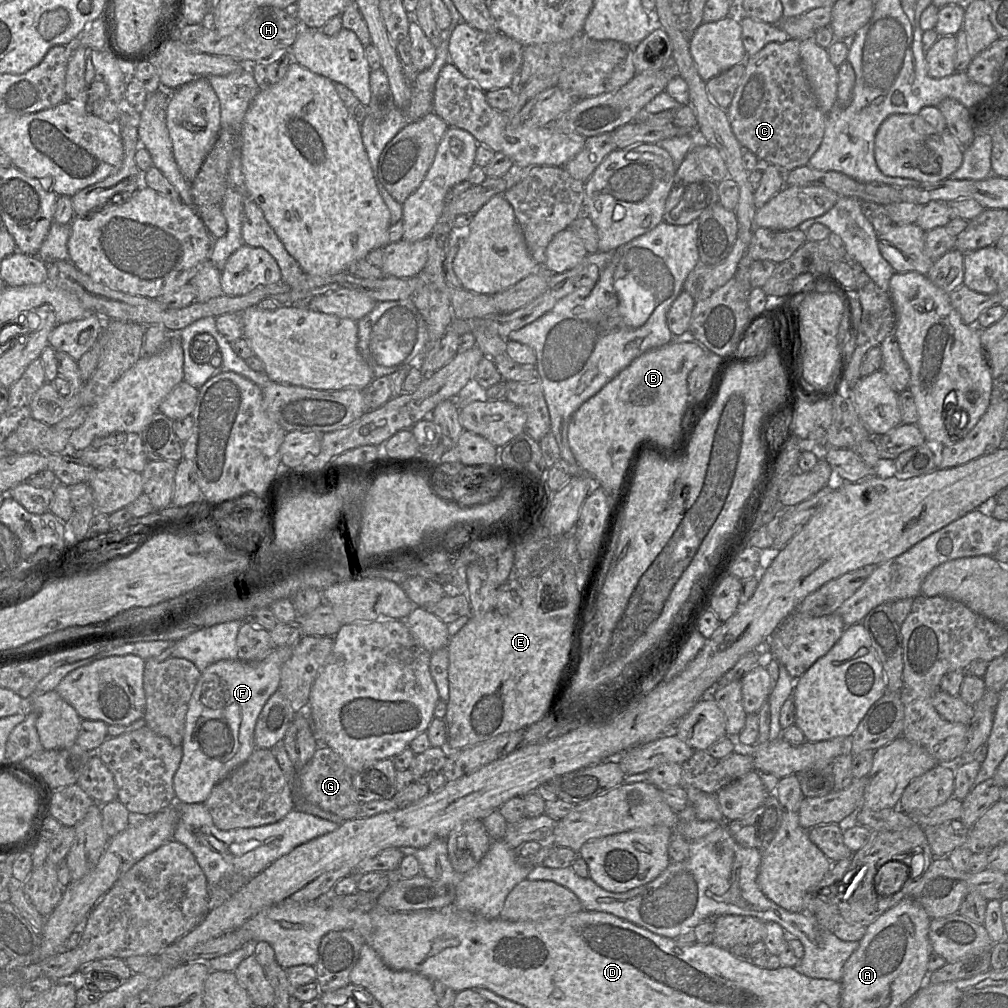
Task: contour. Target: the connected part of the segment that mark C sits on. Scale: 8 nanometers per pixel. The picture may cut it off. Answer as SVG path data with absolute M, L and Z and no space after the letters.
M799 41L769 43L744 61L745 71L727 115L733 134L744 148L757 156L762 165L773 164L784 172L808 165L818 149L825 129L826 115L819 109L802 67Z

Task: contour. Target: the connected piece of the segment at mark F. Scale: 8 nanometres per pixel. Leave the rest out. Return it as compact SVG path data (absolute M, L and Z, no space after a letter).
M276 647L264 660L245 662L221 660L209 665L200 676L189 701L182 742L182 758L173 777L176 800L183 803L204 803L213 787L243 764L256 749L254 730L258 716L270 698L279 689L281 668L291 657L292 647Z

